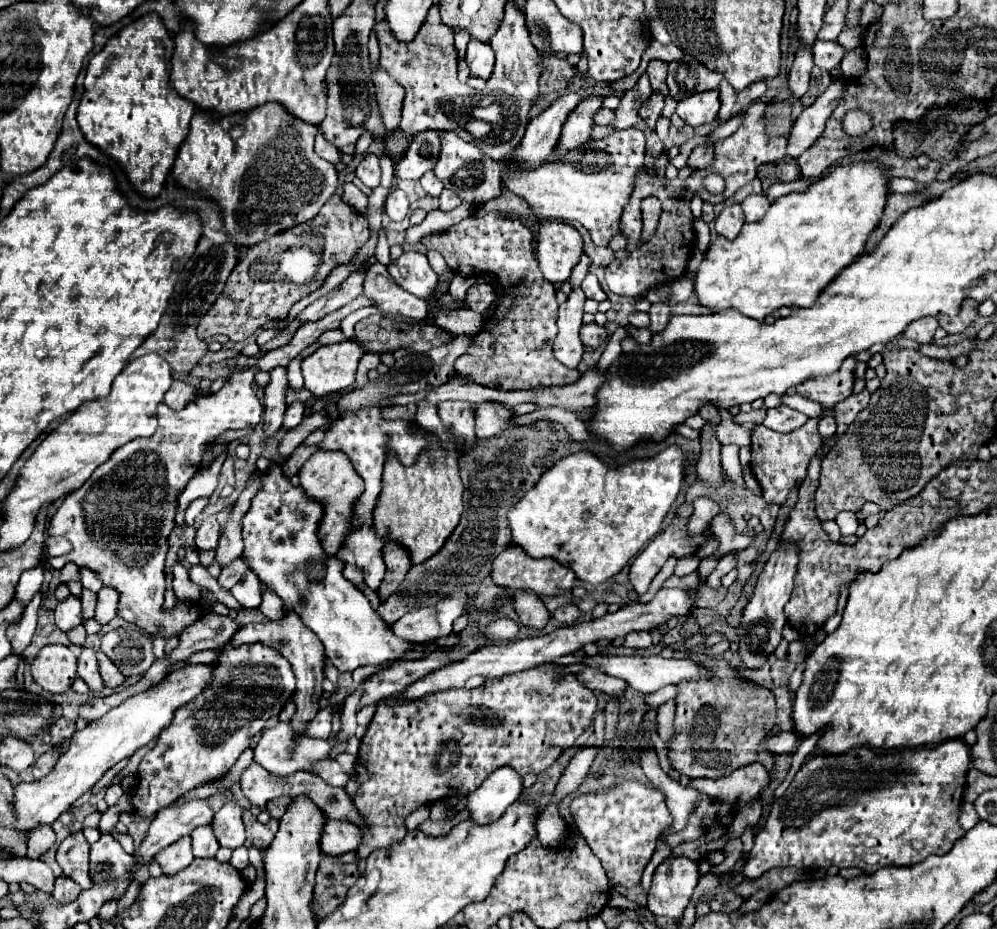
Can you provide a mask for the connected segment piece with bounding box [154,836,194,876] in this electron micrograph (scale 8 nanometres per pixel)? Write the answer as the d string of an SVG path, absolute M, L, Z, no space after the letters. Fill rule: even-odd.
M182 836L178 842L164 848L162 852L158 852L154 860L162 866L164 874L174 876L176 872L186 868L194 860L192 848L190 848L190 836Z

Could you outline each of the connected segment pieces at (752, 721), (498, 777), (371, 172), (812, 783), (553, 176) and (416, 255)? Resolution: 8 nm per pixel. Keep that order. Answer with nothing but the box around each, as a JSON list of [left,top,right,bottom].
[[666,656,776,778],[466,768,522,824],[356,154,380,188],[742,740,970,880],[502,128,646,246],[388,250,438,298]]

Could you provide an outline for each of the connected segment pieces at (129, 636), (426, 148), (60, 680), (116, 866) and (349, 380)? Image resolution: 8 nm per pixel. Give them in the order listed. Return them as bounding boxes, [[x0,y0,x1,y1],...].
[[100,628,156,678],[394,130,440,180],[32,646,76,692],[90,834,134,884],[302,340,362,398]]

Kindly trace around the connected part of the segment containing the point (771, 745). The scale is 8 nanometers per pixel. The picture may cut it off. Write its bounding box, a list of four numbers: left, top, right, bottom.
[766,732,798,754]

